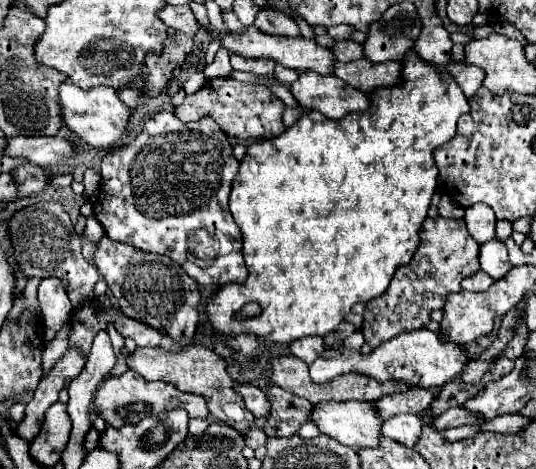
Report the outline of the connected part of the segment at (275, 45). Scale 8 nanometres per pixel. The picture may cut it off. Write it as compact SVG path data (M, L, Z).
M214 26L206 28L206 32L220 40L222 48L226 48L228 52L232 54L238 54L242 58L266 58L266 60L274 60L278 64L282 64L284 68L294 68L298 72L302 70L314 70L318 74L332 74L332 68L334 68L334 58L332 58L332 52L324 46L318 46L314 40L308 40L304 36L270 36L270 34L264 34L260 30L256 30L254 26L244 26L240 28L238 32L232 32L232 30L216 30Z

